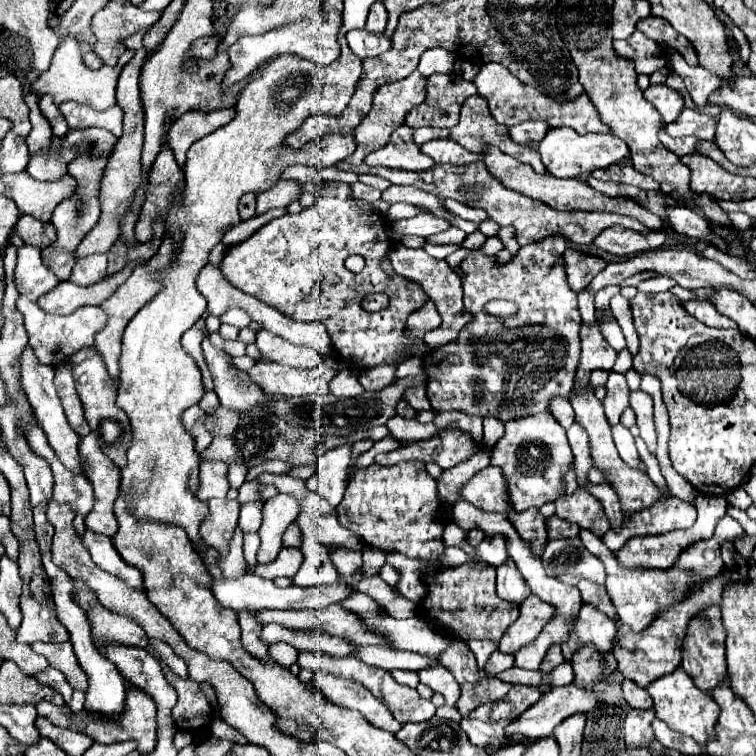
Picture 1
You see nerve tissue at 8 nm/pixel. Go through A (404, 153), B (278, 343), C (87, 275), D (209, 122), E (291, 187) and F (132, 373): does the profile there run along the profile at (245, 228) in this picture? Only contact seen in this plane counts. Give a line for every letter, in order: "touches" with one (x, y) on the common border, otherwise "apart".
A: apart
B: apart
C: apart
D: apart
E: touches (269, 209)
F: touches (229, 229)

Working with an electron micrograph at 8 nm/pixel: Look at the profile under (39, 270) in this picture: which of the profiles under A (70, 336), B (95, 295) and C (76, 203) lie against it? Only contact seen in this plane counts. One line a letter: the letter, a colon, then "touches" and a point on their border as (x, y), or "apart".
A: touches (28, 298)
B: touches (47, 293)
C: touches (48, 268)

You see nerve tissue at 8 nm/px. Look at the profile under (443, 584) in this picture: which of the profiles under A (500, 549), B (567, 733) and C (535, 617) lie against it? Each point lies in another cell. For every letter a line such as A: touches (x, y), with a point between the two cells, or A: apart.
A: touches (486, 563)
B: apart
C: touches (511, 625)

